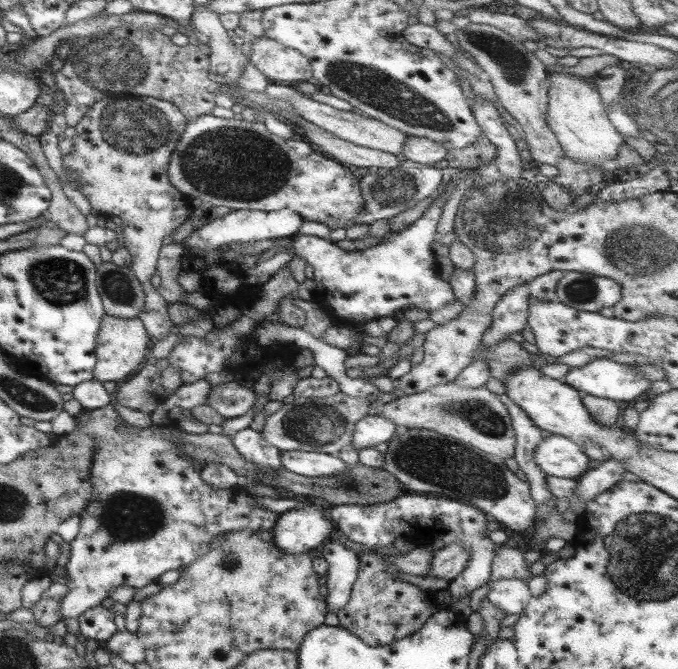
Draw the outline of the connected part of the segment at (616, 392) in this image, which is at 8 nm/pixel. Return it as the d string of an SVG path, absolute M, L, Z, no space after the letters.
M601 357L565 374L565 385L586 394L621 402L634 401L650 389L651 380L635 373L633 365Z

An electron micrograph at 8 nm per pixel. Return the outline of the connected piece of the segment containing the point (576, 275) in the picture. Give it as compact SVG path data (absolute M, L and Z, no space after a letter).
M564 272L555 287L555 295L560 304L584 312L598 312L602 308L614 307L620 300L620 288L615 281L582 272Z

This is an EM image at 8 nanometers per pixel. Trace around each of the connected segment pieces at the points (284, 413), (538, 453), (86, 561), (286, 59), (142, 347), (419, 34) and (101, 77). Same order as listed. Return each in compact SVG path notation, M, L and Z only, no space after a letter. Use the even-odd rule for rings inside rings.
M341 391L323 399L294 398L292 403L283 404L277 411L264 418L265 424L260 431L262 440L280 452L299 450L337 457L343 450L349 449L355 431L354 424L367 415L370 403L355 396L347 396Z
M551 434L545 435L535 448L533 461L546 475L576 480L592 465L580 446L561 435Z
M111 402L101 408L95 408L95 410L81 409L81 411L73 416L75 422L75 429L84 432L88 436L96 441L96 448L93 450L91 456L91 466L89 466L89 485L91 485L91 490L89 490L89 500L87 504L79 512L79 528L77 534L73 537L70 544L70 552L67 558L63 570L65 572L65 578L67 578L67 592L65 596L61 599L59 603L59 619L62 621L65 618L77 618L82 612L85 612L88 608L93 608L99 605L103 598L108 596L108 592L112 589L114 590L116 586L131 586L135 588L135 591L141 590L143 586L147 586L150 582L154 582L167 570L178 570L183 567L189 566L194 560L205 555L209 550L209 541L219 537L219 535L225 535L229 531L241 531L243 529L249 529L250 531L259 530L271 530L273 528L275 521L277 520L278 514L267 510L267 508L259 508L253 504L253 495L248 494L245 488L239 485L225 490L215 490L201 480L201 464L197 464L195 460L185 460L185 456L180 453L178 447L173 447L170 444L169 431L177 429L177 426L168 420L167 424L159 425L159 432L155 434L148 434L144 431L139 432L139 434L125 434L119 425L121 425L121 418L119 414L114 410L114 403Z
M267 36L251 39L247 60L269 82L293 85L312 81L309 61L300 52L283 47Z
M103 315L99 322L99 330L95 336L96 361L92 370L92 378L97 382L119 382L127 378L131 372L138 371L145 363L147 341L151 340L139 317L119 319Z
M420 22L409 24L403 28L402 36L409 44L426 48L433 52L440 52L449 59L452 55L457 54L457 49L439 35L434 26L428 26Z
M121 23L119 27L111 27L111 29L107 29L107 31L99 31L99 33L91 34L89 37L77 37L76 40L73 40L73 45L67 56L65 57L65 63L63 67L59 71L57 71L54 75L54 81L56 84L56 88L63 92L63 98L65 98L65 110L64 120L66 126L75 126L81 117L89 110L89 107L92 104L95 104L97 100L101 100L101 98L116 98L126 96L151 96L157 100L166 100L174 104L178 111L186 118L188 122L193 121L197 116L206 115L211 112L215 103L213 102L214 95L219 92L219 84L211 81L207 78L207 74L210 72L209 70L209 58L208 55L203 54L199 48L195 48L195 46L191 46L191 44L187 43L185 46L177 46L170 41L170 37L162 34L159 30L155 29L137 29L133 27L133 25L129 23Z

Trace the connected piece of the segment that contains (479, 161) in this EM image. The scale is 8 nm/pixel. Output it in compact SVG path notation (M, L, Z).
M483 134L477 138L477 142L460 149L449 149L445 156L448 166L460 170L477 169L488 165L495 159L497 148L490 143Z

